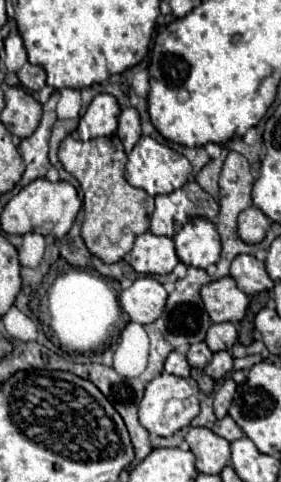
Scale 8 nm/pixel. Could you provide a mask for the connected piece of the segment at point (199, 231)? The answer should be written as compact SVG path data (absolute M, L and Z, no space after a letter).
M195 218L189 220L175 236L175 252L179 260L193 268L207 268L219 260L221 242L213 222Z

